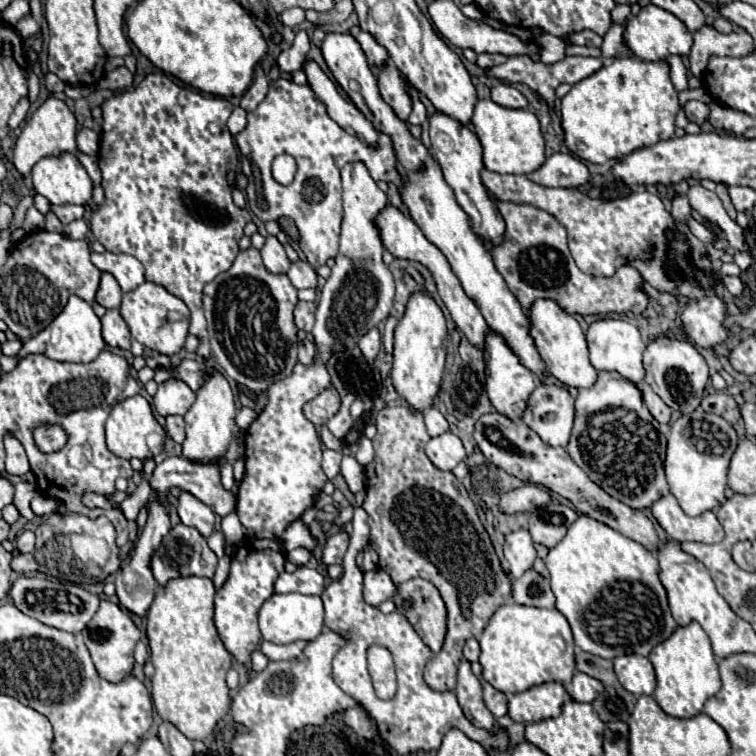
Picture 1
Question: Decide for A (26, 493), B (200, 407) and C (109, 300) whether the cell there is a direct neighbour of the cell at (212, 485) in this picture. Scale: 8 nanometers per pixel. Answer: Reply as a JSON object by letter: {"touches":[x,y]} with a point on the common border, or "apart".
{"A":"apart","B":{"touches":[199,462]},"C":"apart"}

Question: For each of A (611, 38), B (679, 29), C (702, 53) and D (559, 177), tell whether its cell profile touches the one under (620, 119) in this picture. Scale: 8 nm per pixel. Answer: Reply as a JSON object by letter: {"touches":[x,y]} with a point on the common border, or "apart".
{"A":{"touches":[616,56]},"B":{"touches":[646,60]},"C":"apart","D":{"touches":[577,156]}}

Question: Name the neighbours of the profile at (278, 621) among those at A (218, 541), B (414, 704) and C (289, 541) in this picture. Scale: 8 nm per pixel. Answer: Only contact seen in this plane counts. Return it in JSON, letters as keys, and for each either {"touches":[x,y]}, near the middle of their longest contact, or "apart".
{"A":"apart","B":{"touches":[323,610]},"C":"apart"}

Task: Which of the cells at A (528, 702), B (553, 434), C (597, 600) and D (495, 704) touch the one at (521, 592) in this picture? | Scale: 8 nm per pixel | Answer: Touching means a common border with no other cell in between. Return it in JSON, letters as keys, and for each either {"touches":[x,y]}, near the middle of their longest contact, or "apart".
{"A":"apart","B":"apart","C":{"touches":[550,586]},"D":"apart"}

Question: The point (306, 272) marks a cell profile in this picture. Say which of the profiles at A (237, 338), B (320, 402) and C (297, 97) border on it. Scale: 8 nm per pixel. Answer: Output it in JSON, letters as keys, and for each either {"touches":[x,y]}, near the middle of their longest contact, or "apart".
{"A":{"touches":[290,282]},"B":"apart","C":{"touches":[311,265]}}

